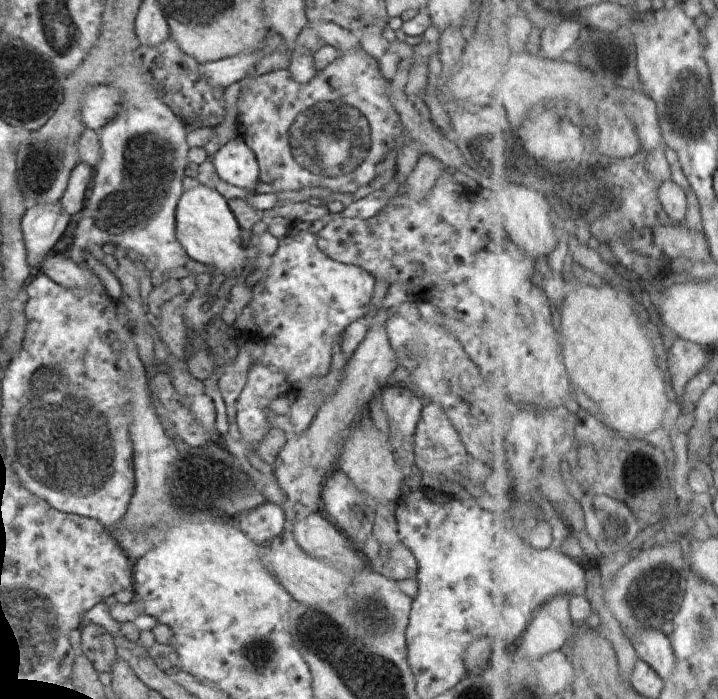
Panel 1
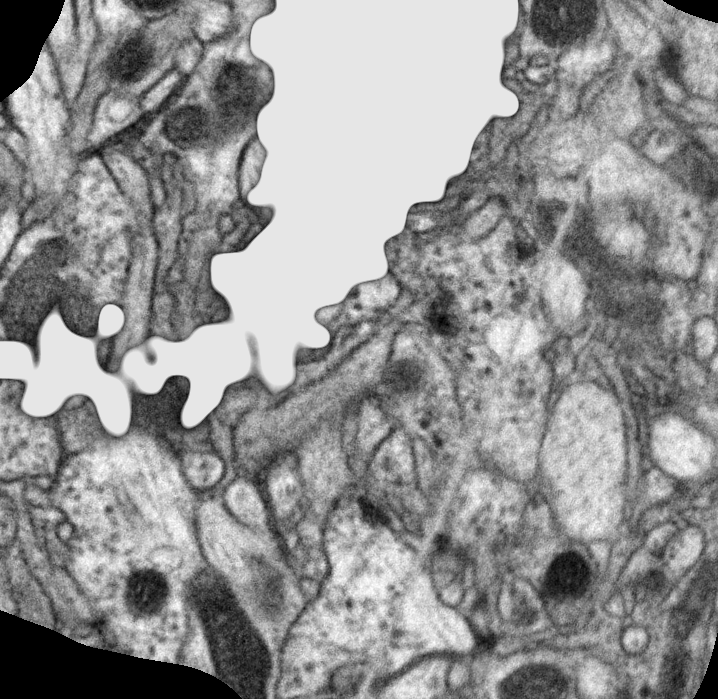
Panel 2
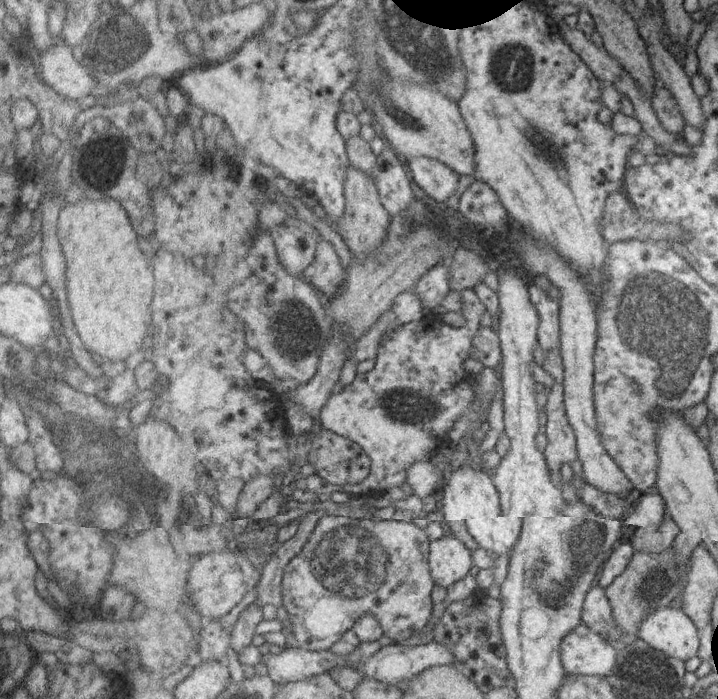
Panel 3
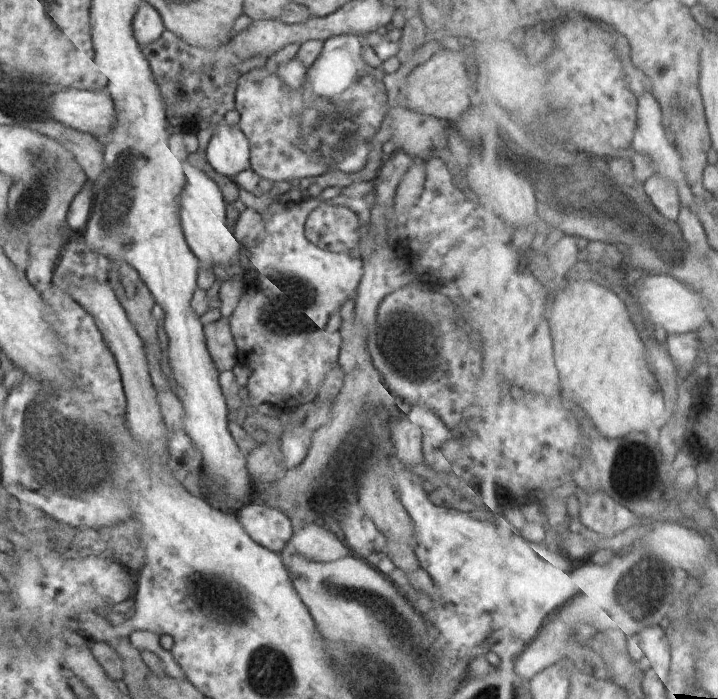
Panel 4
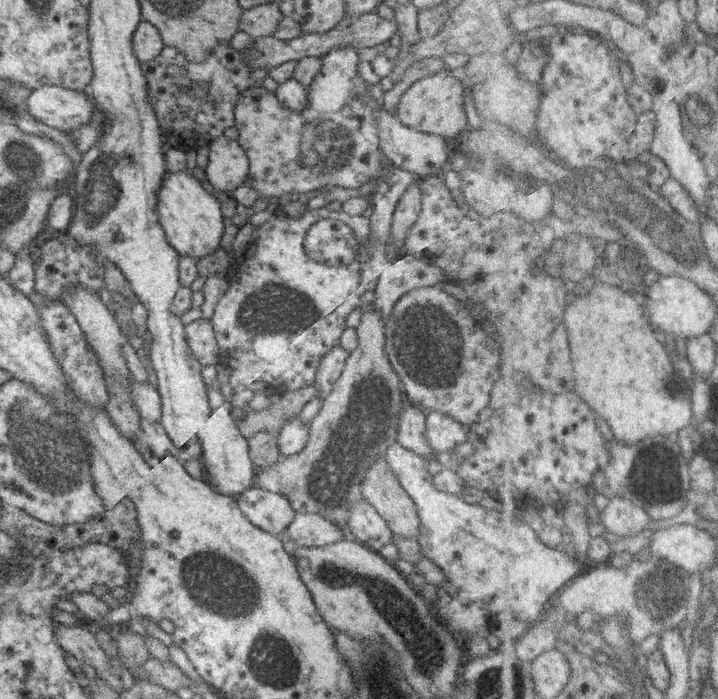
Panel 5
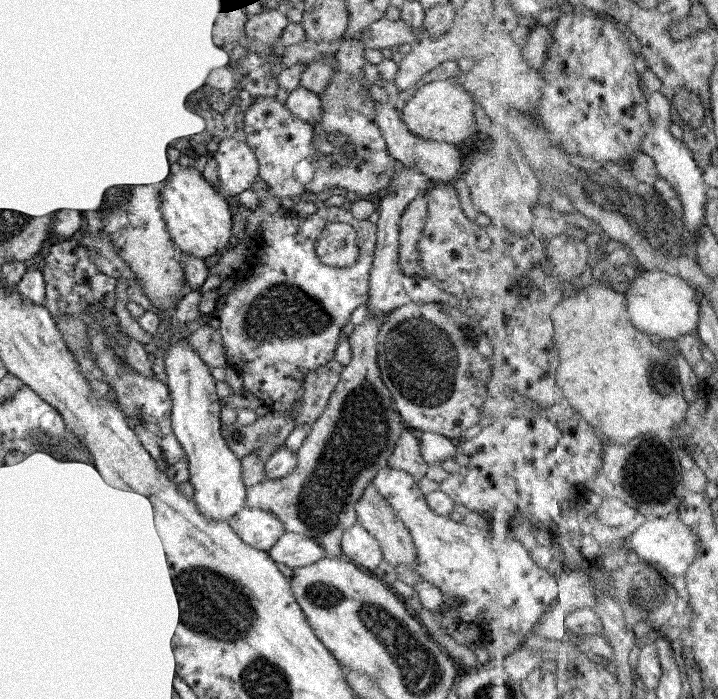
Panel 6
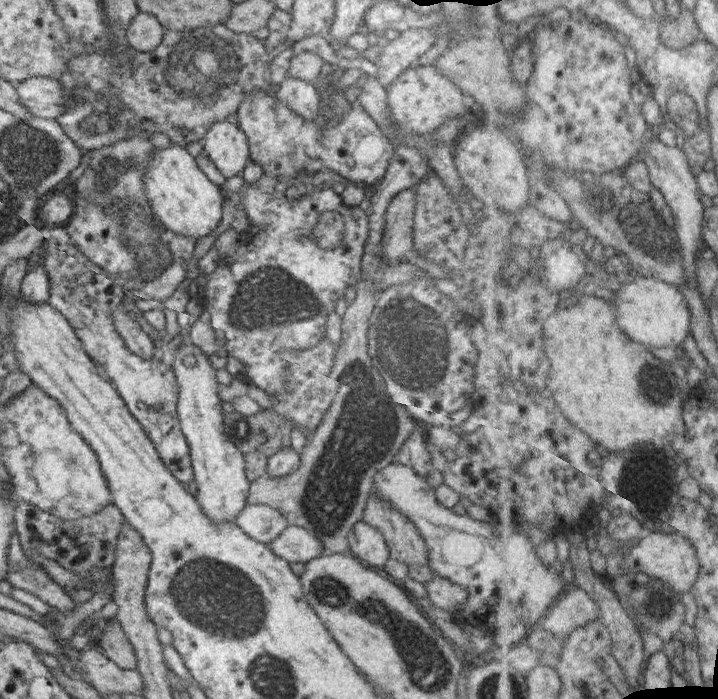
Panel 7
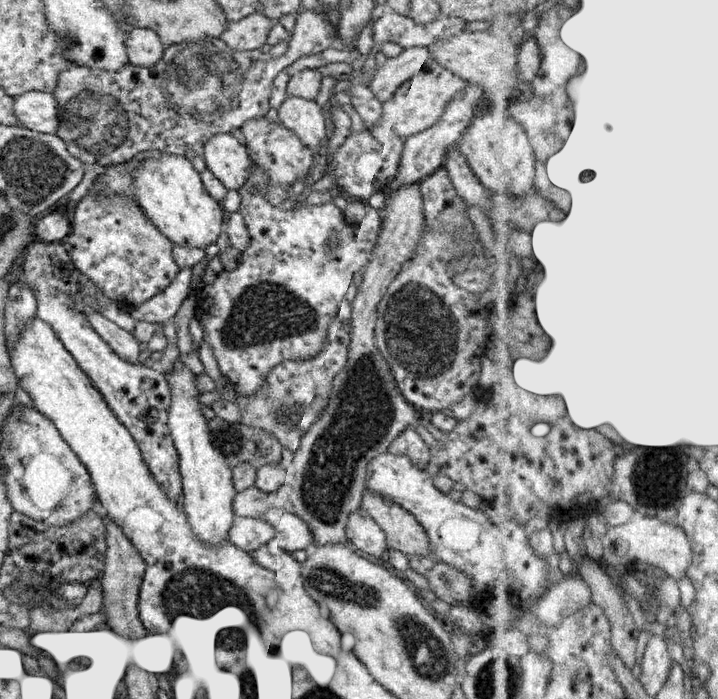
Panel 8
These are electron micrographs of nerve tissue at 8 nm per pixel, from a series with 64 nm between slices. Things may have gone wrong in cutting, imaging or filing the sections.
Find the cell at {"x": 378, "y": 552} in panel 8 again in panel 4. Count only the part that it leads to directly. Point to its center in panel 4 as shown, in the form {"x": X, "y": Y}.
{"x": 362, "y": 535}

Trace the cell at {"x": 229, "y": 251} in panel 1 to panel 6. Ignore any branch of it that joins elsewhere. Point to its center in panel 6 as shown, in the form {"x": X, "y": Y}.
{"x": 199, "y": 221}

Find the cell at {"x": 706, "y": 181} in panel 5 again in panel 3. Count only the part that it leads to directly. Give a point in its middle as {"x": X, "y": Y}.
{"x": 10, "y": 484}

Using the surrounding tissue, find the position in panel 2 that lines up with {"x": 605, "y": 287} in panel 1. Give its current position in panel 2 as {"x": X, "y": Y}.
{"x": 610, "y": 389}

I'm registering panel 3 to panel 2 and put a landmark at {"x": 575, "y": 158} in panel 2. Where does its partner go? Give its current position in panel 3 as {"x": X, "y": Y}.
{"x": 193, "y": 579}

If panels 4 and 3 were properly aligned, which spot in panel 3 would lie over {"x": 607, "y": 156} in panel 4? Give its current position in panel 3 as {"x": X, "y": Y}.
{"x": 59, "y": 473}

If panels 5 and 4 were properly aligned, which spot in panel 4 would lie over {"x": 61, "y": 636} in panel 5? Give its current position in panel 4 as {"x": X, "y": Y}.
{"x": 59, "y": 652}

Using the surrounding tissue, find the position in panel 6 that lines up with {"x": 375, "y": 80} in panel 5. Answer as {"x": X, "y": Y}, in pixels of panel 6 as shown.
{"x": 386, "y": 84}

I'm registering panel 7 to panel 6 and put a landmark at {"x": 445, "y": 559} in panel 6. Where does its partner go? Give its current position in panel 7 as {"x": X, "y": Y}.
{"x": 451, "y": 551}

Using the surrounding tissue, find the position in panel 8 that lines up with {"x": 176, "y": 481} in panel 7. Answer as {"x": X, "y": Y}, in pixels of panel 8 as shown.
{"x": 166, "y": 490}

